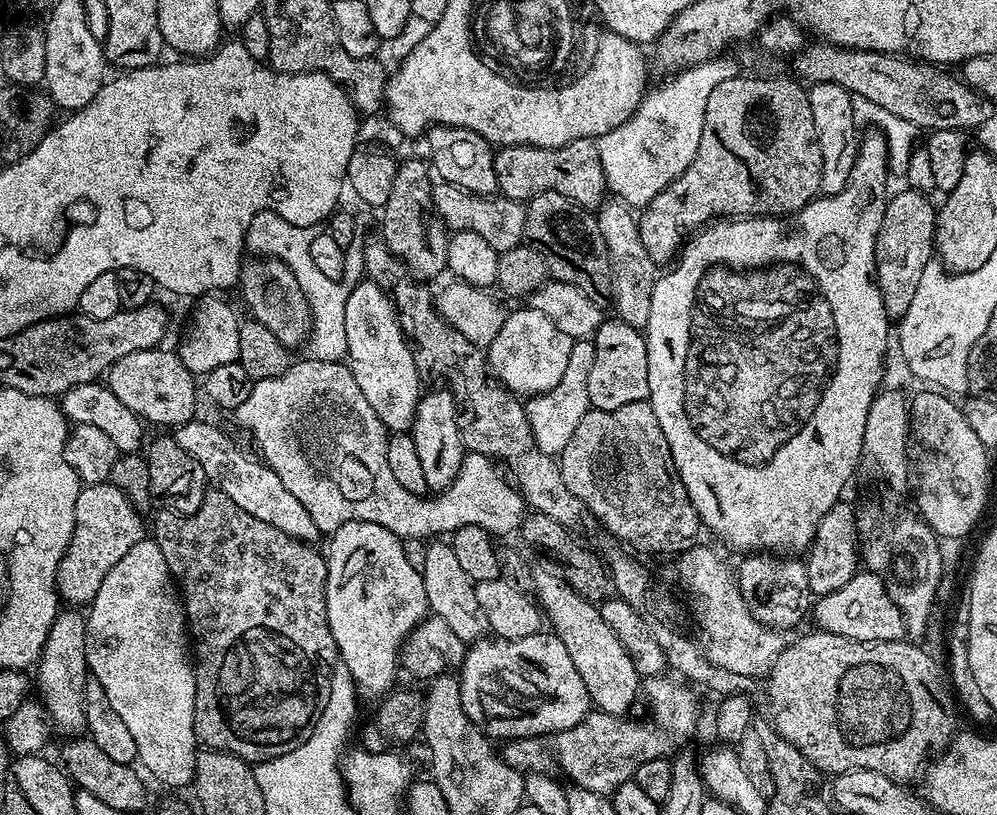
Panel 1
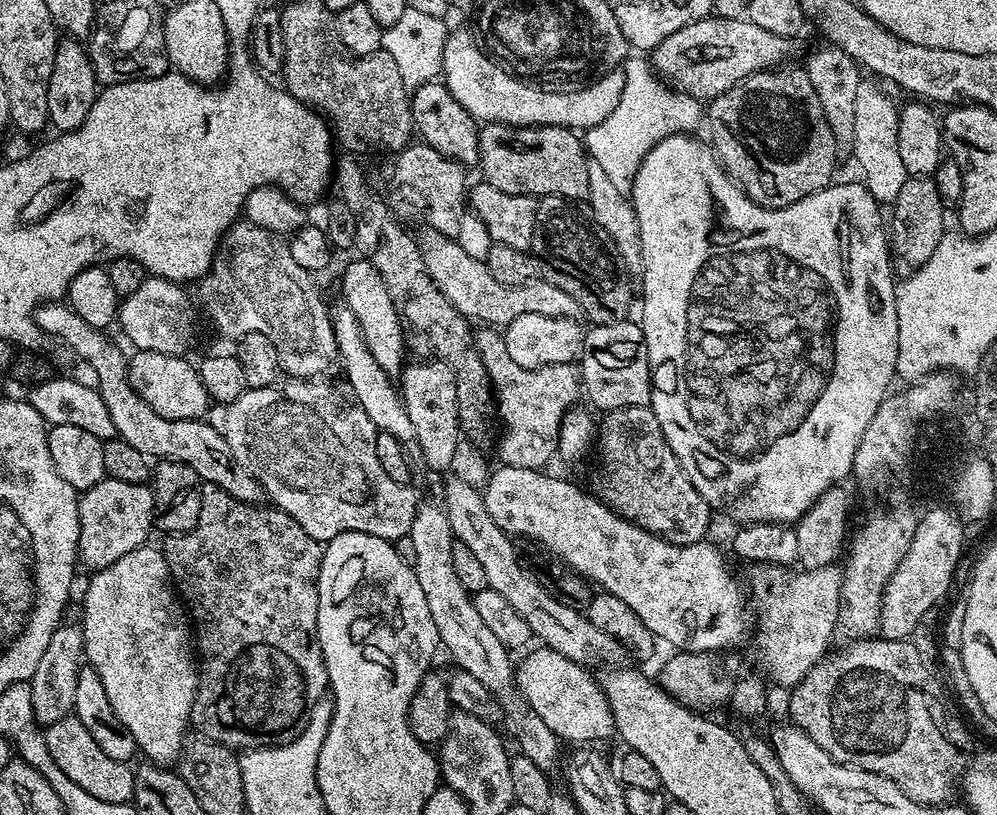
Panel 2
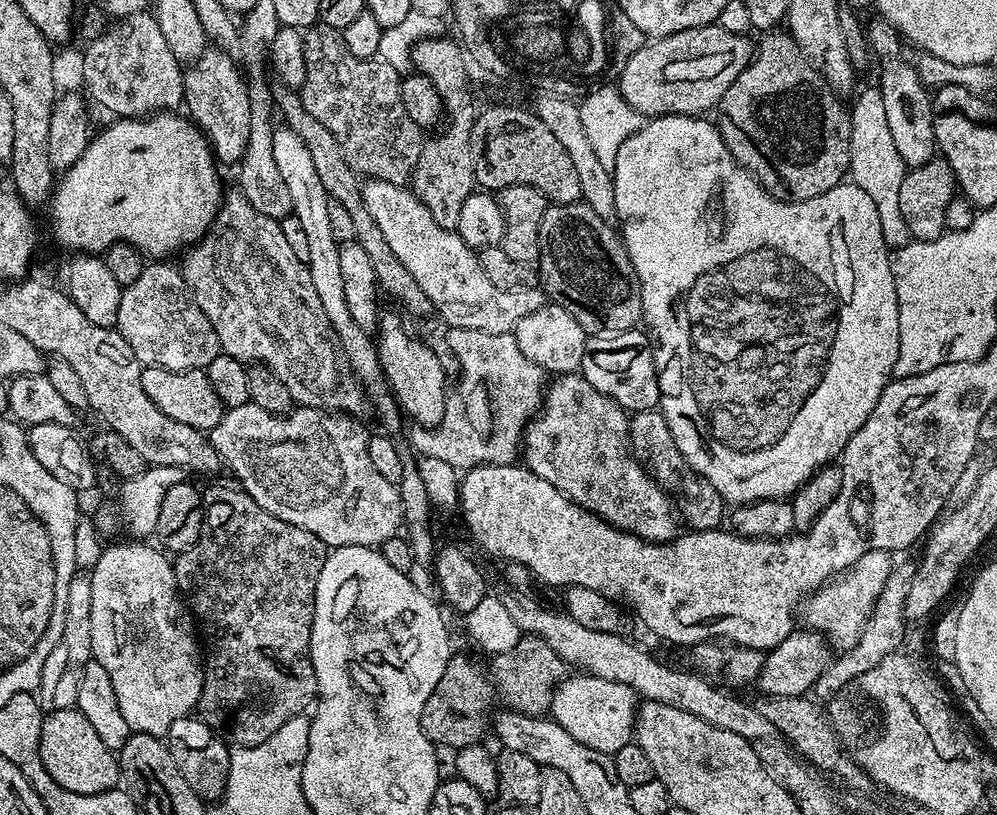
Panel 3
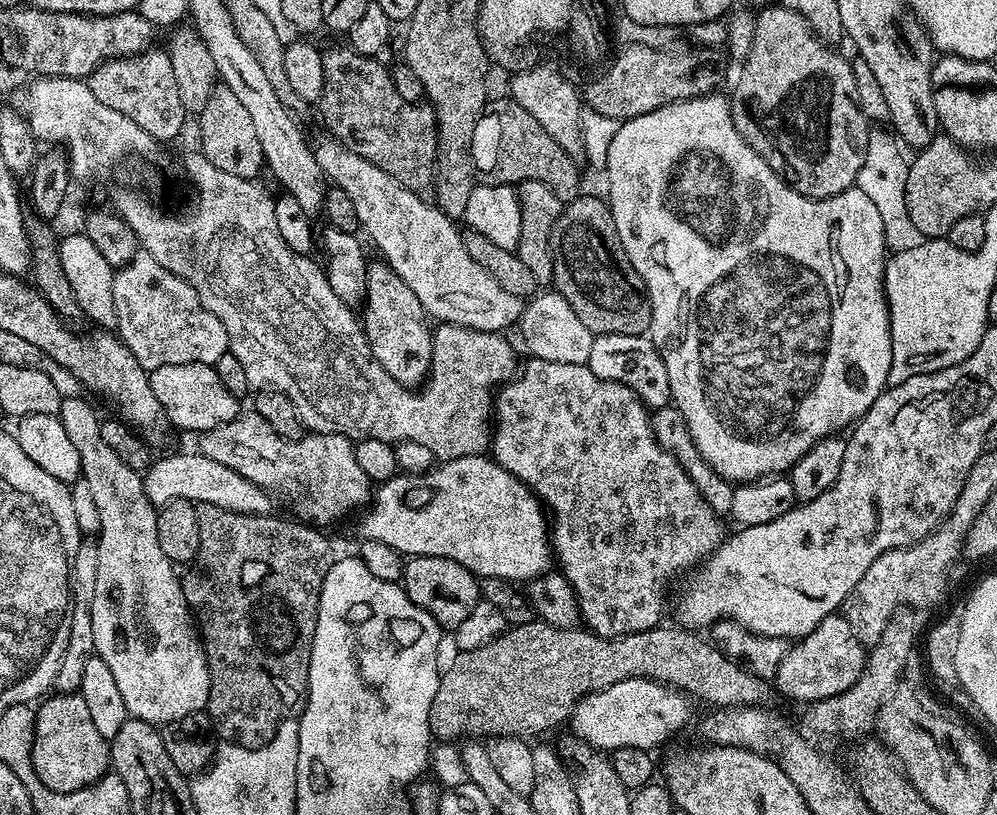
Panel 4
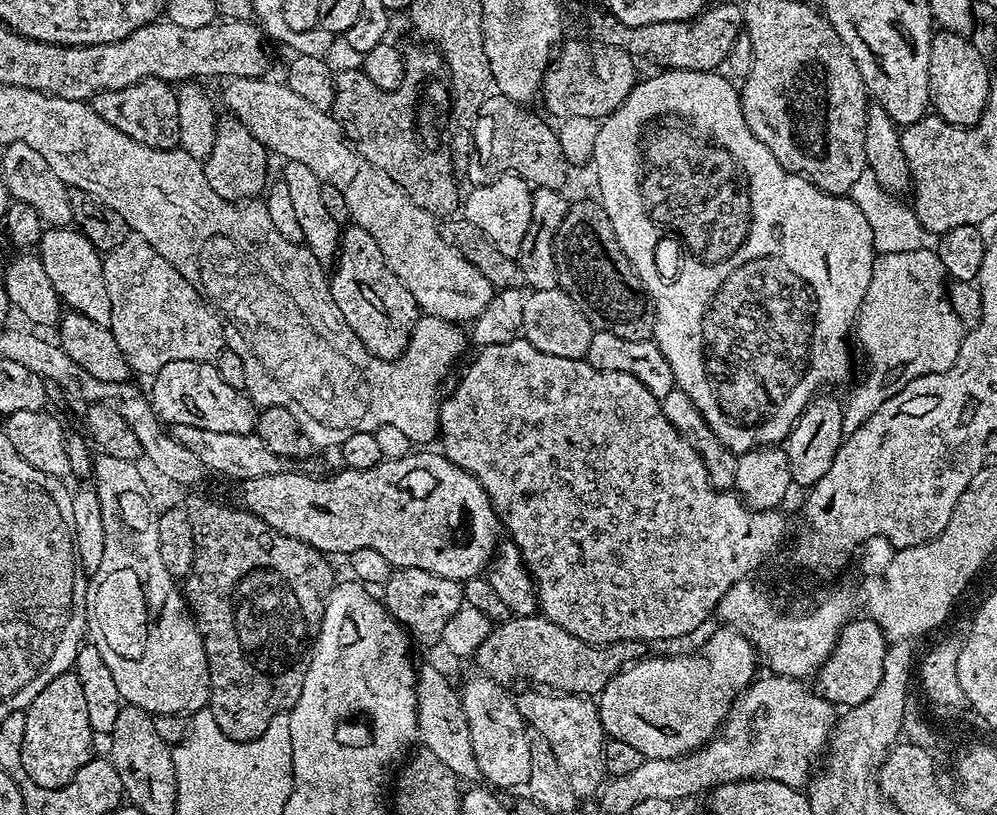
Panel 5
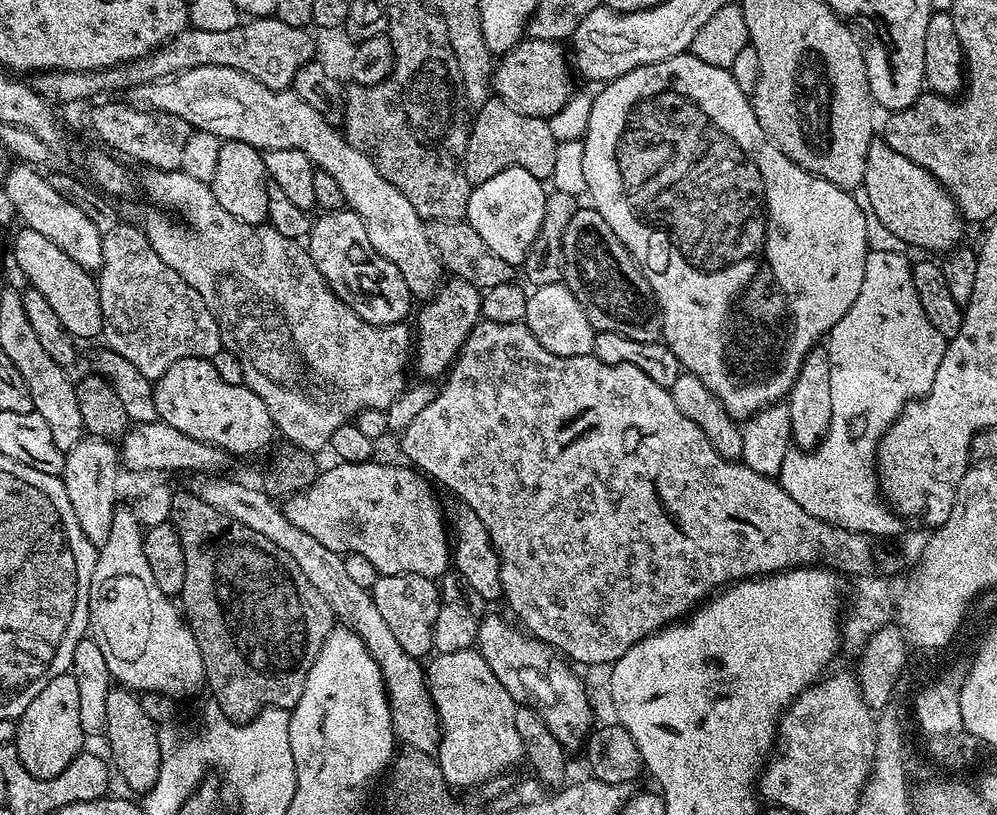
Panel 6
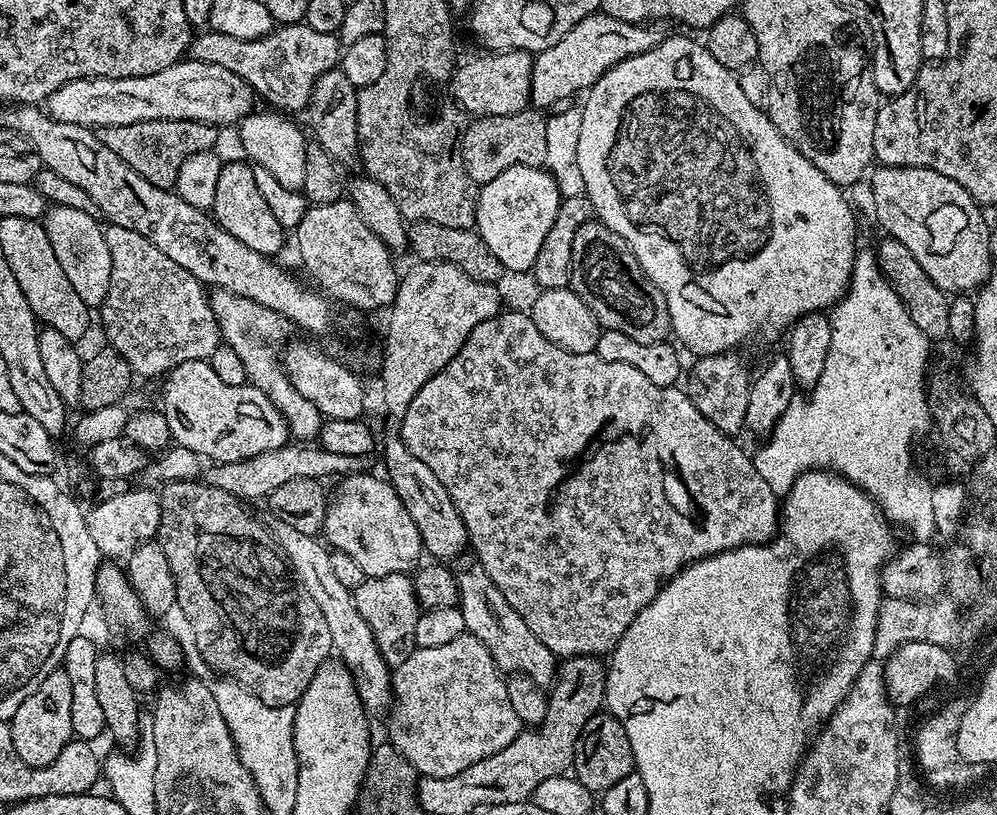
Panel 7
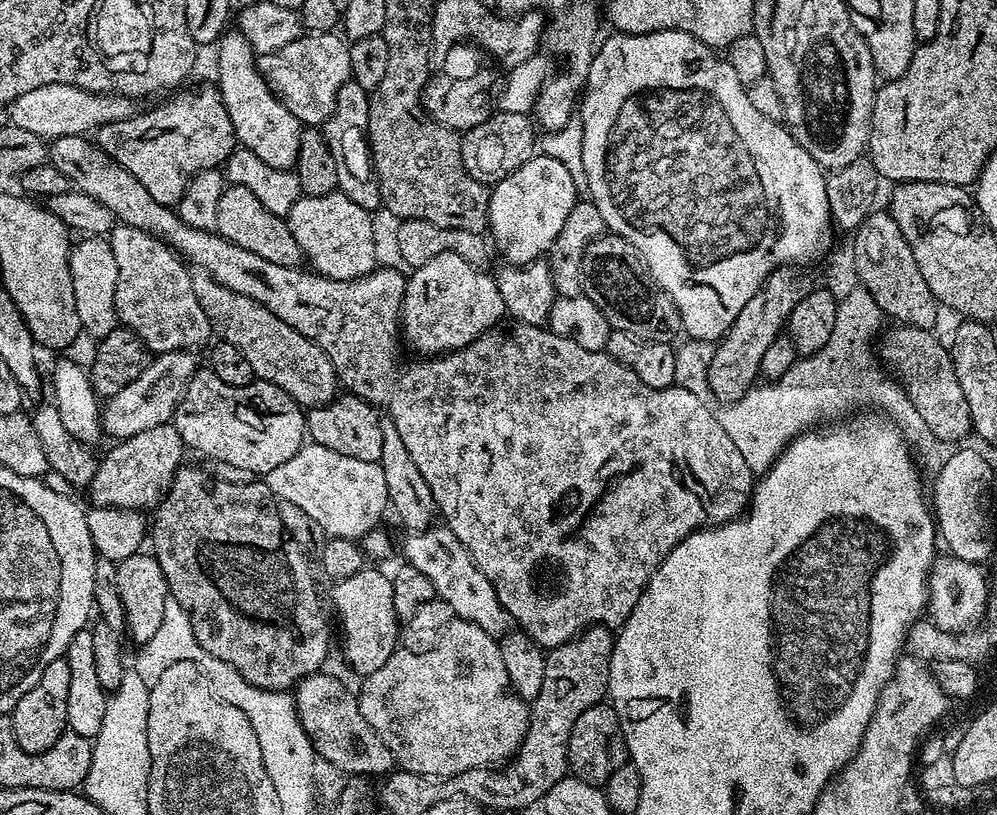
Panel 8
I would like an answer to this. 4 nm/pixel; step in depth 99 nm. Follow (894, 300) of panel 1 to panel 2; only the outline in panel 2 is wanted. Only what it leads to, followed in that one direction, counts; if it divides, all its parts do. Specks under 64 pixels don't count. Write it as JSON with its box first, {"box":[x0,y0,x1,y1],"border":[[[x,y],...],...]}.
{"box":[890,176,946,270],"border":[[[930,176],[911,177],[898,190],[898,198],[891,205],[890,211],[890,251],[897,261],[905,264],[905,269],[915,270],[924,265],[934,254],[940,239],[946,235],[944,215],[946,209],[938,194],[935,179]]]}

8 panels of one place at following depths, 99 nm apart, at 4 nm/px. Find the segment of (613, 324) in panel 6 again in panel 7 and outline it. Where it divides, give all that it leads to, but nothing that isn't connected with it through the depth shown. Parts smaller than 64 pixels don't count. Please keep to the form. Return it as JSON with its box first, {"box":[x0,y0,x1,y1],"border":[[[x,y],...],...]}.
{"box":[570,219,672,344],"border":[[[599,219],[588,220],[586,226],[578,226],[578,234],[574,234],[570,287],[590,306],[601,329],[618,330],[647,344],[663,344],[672,336],[670,310],[662,290],[650,282],[628,243]]]}

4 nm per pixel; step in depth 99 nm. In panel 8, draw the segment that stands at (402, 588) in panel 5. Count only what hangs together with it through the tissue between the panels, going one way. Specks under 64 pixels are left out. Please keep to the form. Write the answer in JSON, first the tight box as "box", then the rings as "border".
{"box":[331,566,402,678],"border":[[[366,566],[353,577],[335,581],[331,585],[332,604],[340,615],[341,626],[344,627],[344,652],[348,655],[349,666],[360,678],[386,666],[388,659],[398,651],[402,627],[394,608],[392,581],[376,568],[379,567]]]}

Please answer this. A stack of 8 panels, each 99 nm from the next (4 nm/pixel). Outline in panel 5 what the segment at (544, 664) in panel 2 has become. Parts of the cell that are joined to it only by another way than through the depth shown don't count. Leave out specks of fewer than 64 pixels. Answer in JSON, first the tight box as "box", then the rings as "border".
{"box":[598,626,758,760],"border":[[[727,626],[717,629],[697,652],[688,652],[685,656],[649,655],[619,672],[598,697],[605,733],[618,742],[638,746],[638,750],[649,760],[677,760],[679,756],[687,756],[708,743],[719,732],[733,700],[757,675],[756,664],[758,668],[756,649],[744,635]]]}

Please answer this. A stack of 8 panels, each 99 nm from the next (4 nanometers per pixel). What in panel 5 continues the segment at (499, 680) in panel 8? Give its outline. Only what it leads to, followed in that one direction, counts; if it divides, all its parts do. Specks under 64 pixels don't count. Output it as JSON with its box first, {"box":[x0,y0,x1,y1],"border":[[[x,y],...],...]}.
{"box":[460,675,530,790],"border":[[[475,675],[462,687],[460,704],[470,726],[470,742],[474,746],[474,758],[478,758],[480,775],[496,790],[523,789],[530,778],[529,727],[516,709],[515,699],[508,697],[509,689],[505,685],[497,684],[486,675]]]}

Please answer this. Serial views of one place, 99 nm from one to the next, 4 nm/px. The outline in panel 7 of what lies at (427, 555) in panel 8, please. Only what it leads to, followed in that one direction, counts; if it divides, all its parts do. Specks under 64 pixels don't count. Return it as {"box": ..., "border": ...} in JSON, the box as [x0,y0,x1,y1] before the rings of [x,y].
{"box":[457,562,558,689],"border":[[[472,562],[472,565],[457,575],[457,584],[460,587],[459,609],[464,619],[464,631],[469,636],[478,638],[490,650],[497,669],[504,674],[520,674],[531,677],[539,688],[547,689],[555,681],[558,667],[558,657],[543,644],[522,622],[522,614],[506,602],[502,590],[494,586],[490,574],[480,563]]]}

